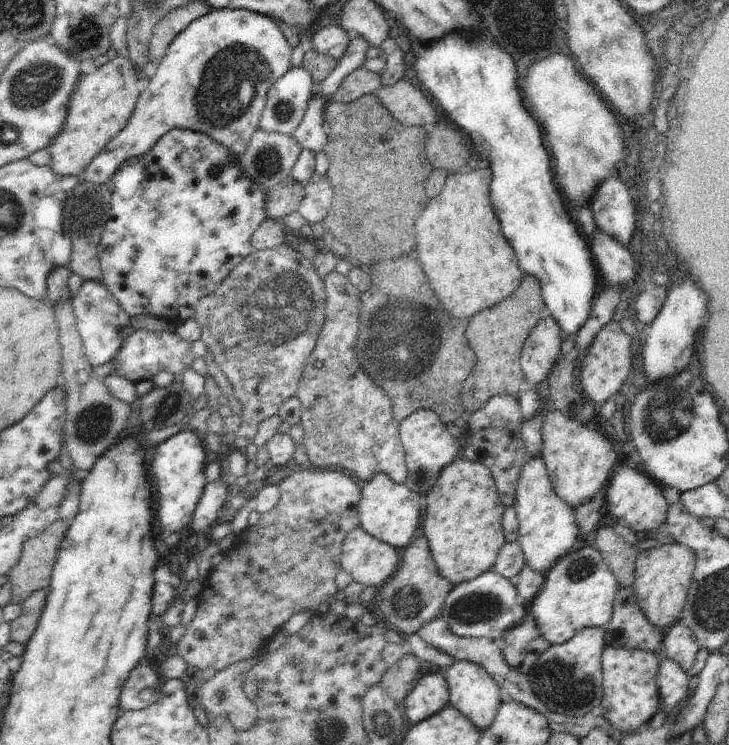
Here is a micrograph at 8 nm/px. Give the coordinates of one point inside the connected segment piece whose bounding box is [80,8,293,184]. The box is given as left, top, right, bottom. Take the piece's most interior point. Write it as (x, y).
(214, 78)

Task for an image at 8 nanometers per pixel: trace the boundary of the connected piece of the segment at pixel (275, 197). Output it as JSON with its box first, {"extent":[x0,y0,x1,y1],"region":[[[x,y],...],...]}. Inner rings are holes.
{"extent":[265,181,304,220],"region":[[[285,181],[267,191],[265,215],[268,219],[282,220],[288,214],[297,211],[302,198],[304,186],[296,181]]]}

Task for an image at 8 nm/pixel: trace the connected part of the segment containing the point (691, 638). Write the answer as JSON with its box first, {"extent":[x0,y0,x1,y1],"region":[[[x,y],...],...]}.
{"extent":[662,622,701,672],"region":[[[680,622],[666,630],[662,646],[666,658],[678,662],[686,672],[696,662],[696,654],[701,649],[692,630]]]}

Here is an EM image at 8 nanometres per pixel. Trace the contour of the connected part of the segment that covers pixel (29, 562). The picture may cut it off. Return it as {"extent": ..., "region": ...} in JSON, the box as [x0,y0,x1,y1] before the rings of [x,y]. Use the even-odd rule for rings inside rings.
{"extent":[8,518,72,603],"region":[[[57,518],[42,534],[24,543],[20,560],[8,574],[11,582],[10,603],[23,603],[33,592],[49,586],[61,542],[64,540],[70,524],[72,524],[71,520]]]}

